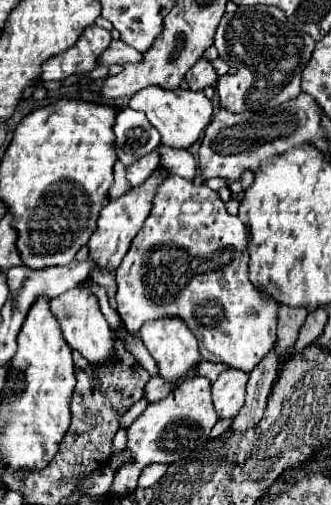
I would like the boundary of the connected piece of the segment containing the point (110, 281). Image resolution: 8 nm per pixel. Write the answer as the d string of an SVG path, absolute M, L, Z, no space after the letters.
M95 270L95 272L91 274L91 280L97 282L99 286L103 286L103 288L107 290L109 304L115 308L115 306L117 306L117 304L115 304L115 290L117 290L117 288L115 288L115 272L109 272L109 270L105 270L105 272L99 270L99 272L97 272L97 270Z

